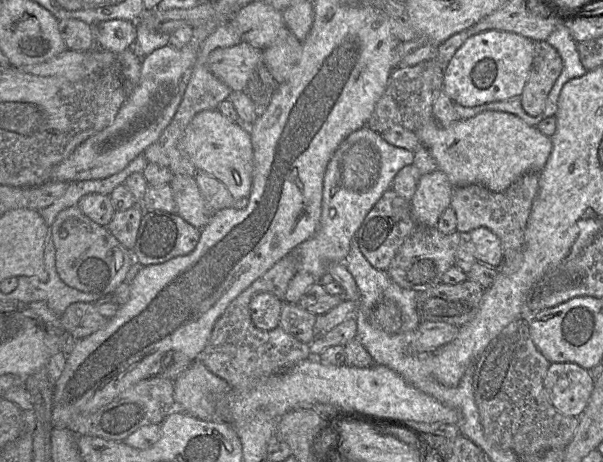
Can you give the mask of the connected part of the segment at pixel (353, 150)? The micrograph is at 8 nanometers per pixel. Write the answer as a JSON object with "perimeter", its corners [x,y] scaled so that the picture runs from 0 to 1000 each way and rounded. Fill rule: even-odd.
{"perimeter":[[[600,275],[577,292],[552,331],[539,370],[534,457],[527,496],[516,515],[496,528],[486,541],[489,556],[493,556],[494,589],[501,587],[519,595],[524,613],[534,619],[552,610],[551,597],[542,591],[544,574],[551,567],[572,567],[580,541],[582,522],[589,513],[605,468],[632,429],[635,418],[650,403],[650,394],[660,370],[683,353],[695,366],[698,379],[715,374],[726,366],[725,351],[697,305],[692,325],[683,329],[645,312],[629,288],[610,275]]]}

